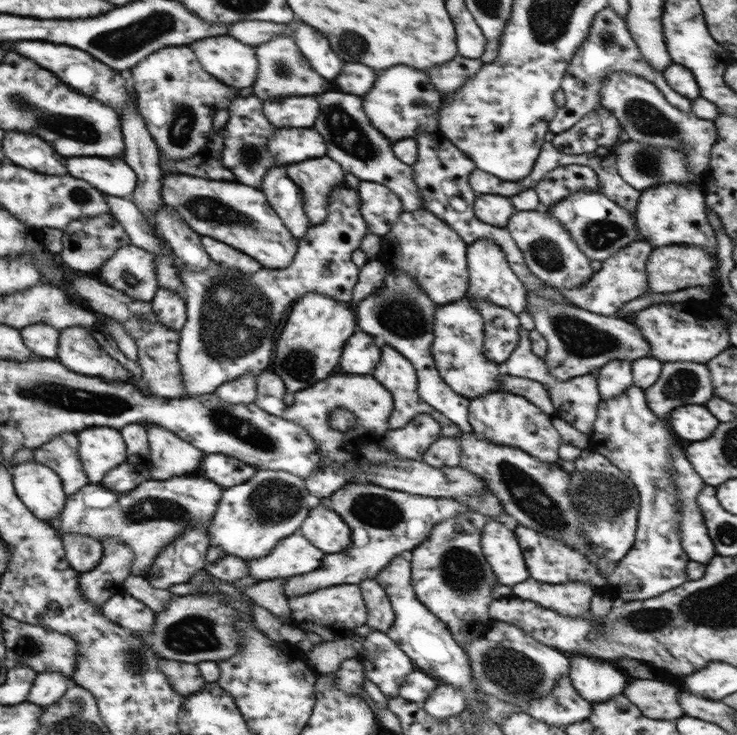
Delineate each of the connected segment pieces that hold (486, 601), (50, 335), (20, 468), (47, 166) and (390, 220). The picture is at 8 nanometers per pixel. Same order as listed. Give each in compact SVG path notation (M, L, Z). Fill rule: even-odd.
M472 510L458 514L458 518L450 517L434 525L430 536L407 553L416 598L446 624L458 646L465 651L472 640L484 636L494 621L490 619L488 610L494 602L492 590L499 580L496 580L480 548L482 528L489 520L489 517Z
M34 324L34 326L26 326L22 332L22 338L26 342L26 346L41 357L56 359L58 350L58 338L60 338L60 330L50 326L50 324Z
M35 460L12 464L11 469L18 498L45 523L56 520L68 501L58 474Z
M10 131L4 135L2 151L13 164L26 166L28 170L42 170L42 174L66 174L66 162L64 156L60 156L48 142L44 142L38 135L28 134L26 131Z
M361 181L357 189L362 203L359 210L368 232L380 237L389 234L392 225L404 212L400 197L376 182Z

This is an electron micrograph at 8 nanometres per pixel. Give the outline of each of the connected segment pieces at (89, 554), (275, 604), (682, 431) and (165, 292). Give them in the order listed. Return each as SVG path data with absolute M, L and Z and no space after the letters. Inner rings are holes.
M64 533L61 535L70 566L80 573L97 568L104 556L104 543L90 535Z
M288 578L258 581L250 587L242 588L241 591L255 604L263 606L276 617L290 617L291 610L284 594L286 579Z
M680 406L670 414L670 426L684 440L706 440L718 426L718 420L704 406Z
M160 287L151 300L154 313L159 322L170 329L179 331L187 322L185 299L177 292Z

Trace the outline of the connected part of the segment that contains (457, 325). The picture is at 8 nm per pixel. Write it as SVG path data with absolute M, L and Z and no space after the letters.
M466 297L456 302L440 305L439 310L435 313L434 330L432 330L434 331L434 342L432 342L434 364L442 380L460 396L469 399L502 391L500 380L502 380L503 374L498 369L499 364L488 359L484 354L484 322L476 310L476 306L470 303Z

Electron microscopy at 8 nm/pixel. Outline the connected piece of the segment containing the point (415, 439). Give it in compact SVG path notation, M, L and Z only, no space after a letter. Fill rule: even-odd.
M418 413L406 426L388 430L377 442L401 459L421 461L430 444L440 437L440 423L428 413Z

